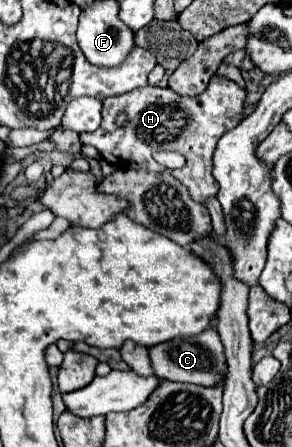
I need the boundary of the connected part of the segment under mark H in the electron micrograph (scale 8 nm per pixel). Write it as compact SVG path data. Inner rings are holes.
M213 76L207 90L195 98L177 96L171 88L161 86L143 86L123 96L103 100L103 122L91 134L81 134L83 144L91 144L99 154L121 170L147 170L163 172L165 168L153 160L153 154L159 150L175 150L187 158L187 166L181 170L171 170L187 188L193 200L205 202L211 196L217 196L219 184L213 178L213 152L219 138L235 128L243 120L243 102L245 90L229 78ZM119 112L129 116L125 128L115 126Z

